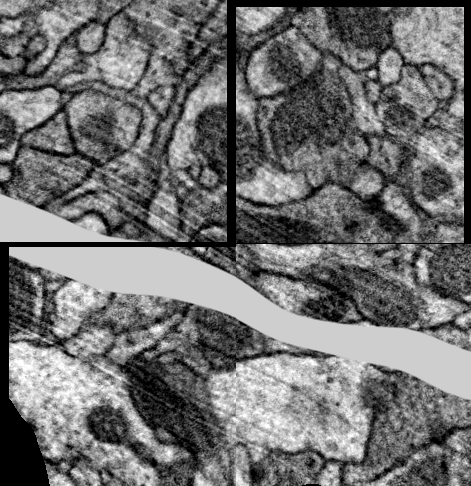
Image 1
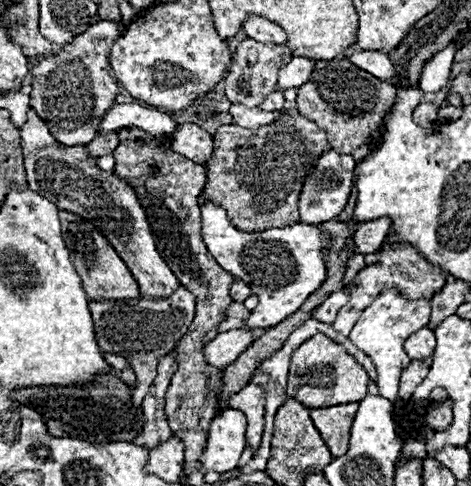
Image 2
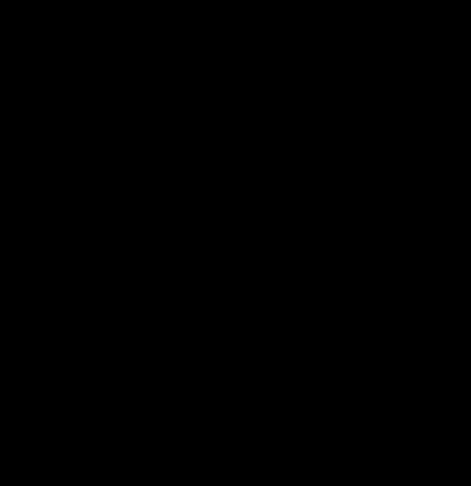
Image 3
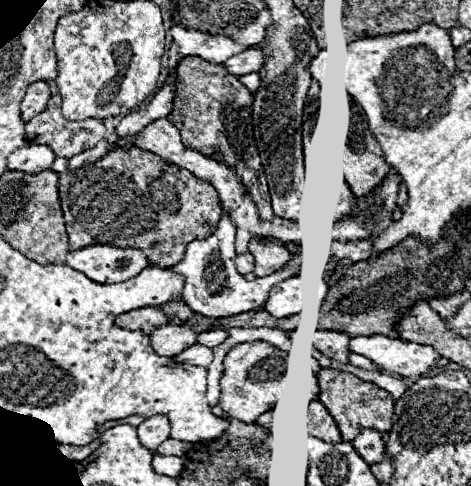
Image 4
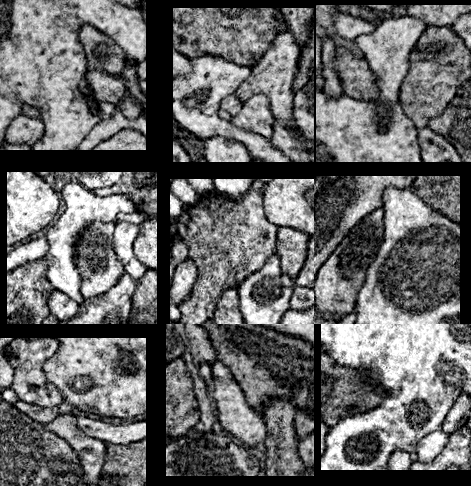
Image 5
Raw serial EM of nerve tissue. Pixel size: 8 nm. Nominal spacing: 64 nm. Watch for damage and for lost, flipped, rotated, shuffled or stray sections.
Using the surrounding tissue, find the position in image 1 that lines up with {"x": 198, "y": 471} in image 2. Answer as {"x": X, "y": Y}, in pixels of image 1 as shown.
{"x": 66, "y": 326}

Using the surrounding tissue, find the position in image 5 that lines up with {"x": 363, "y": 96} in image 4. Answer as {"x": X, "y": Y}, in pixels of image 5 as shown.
{"x": 391, "y": 235}

